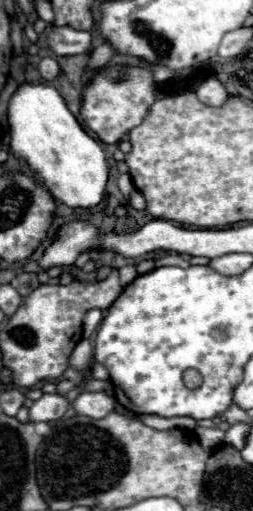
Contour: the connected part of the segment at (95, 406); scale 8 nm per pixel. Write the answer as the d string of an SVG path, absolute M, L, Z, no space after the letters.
M81 392L75 398L73 408L77 414L85 414L91 418L103 418L115 408L115 400L103 392Z

